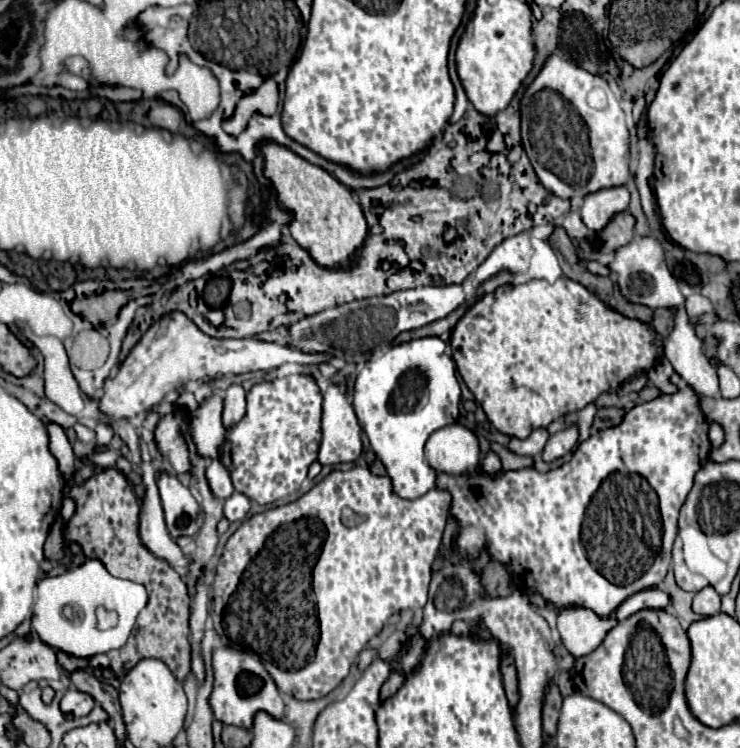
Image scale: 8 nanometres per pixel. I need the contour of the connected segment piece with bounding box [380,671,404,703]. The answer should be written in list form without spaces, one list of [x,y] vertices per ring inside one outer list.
[[[394,671],[394,673],[390,675],[390,679],[382,685],[382,691],[380,691],[380,703],[384,703],[386,699],[390,699],[390,697],[402,687],[402,683],[404,683],[404,675],[398,673],[398,671]]]

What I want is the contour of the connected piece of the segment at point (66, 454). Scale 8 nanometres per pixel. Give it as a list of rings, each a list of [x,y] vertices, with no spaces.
[[[48,423],[48,435],[50,435],[50,451],[58,461],[58,469],[62,473],[62,477],[66,481],[70,481],[74,475],[74,463],[76,463],[76,455],[72,451],[72,445],[70,445],[64,429],[54,423]]]

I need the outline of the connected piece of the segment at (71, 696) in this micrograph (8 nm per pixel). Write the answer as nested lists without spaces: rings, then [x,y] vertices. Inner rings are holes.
[[[68,689],[60,701],[62,713],[64,715],[74,715],[74,717],[82,717],[88,715],[92,711],[92,707],[96,705],[96,701],[92,699],[92,695],[76,691],[76,689]]]

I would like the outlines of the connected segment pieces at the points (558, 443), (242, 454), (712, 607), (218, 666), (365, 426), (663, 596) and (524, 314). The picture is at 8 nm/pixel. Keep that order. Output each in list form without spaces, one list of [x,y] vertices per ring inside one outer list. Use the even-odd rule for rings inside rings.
[[[568,427],[568,429],[560,431],[560,433],[550,435],[550,439],[548,439],[548,443],[546,443],[544,451],[542,451],[542,459],[546,463],[550,463],[550,461],[566,455],[576,445],[576,441],[578,441],[578,429],[576,427]]]
[[[306,375],[256,383],[248,391],[246,415],[226,431],[220,461],[232,477],[236,491],[248,499],[268,505],[300,489],[310,463],[316,461],[320,447],[322,393]]]
[[[704,587],[702,591],[698,591],[698,593],[694,595],[692,611],[694,611],[694,613],[700,613],[700,615],[704,615],[704,617],[720,613],[720,595],[716,593],[716,589],[714,589],[714,587]]]
[[[218,647],[212,653],[212,671],[214,671],[214,687],[208,703],[212,707],[214,717],[224,725],[250,729],[254,711],[266,711],[276,719],[284,717],[284,703],[278,693],[278,687],[256,655],[232,647]]]
[[[440,337],[408,341],[372,357],[356,377],[352,407],[358,423],[402,499],[416,499],[434,487],[436,471],[426,463],[424,443],[436,429],[458,419],[460,385],[454,361],[444,349]]]
[[[648,587],[630,595],[624,603],[620,603],[618,609],[614,611],[614,619],[622,621],[626,619],[626,615],[632,615],[634,611],[640,611],[642,607],[668,607],[668,603],[670,603],[668,593],[660,591],[658,587]]]
[[[568,277],[556,283],[532,279],[516,286],[498,287],[464,313],[454,327],[450,343],[458,373],[486,411],[488,421],[500,433],[518,439],[526,439],[536,427],[548,427],[558,417],[584,409],[604,391],[622,389],[624,381],[646,373],[664,351],[662,339],[652,325],[610,309],[582,283]]]

